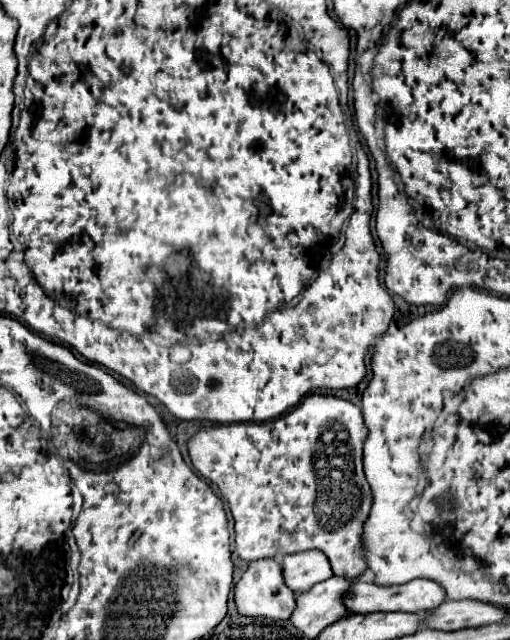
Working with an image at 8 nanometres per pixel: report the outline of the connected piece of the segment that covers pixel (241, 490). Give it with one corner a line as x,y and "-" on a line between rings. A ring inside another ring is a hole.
308,395
292,413
286,413
284,417
280,419
274,419
274,421
266,421
266,423
230,423
230,425
210,425
210,427
200,427
196,431
194,437
190,437
188,441
188,455
190,455
190,461
194,465
194,469
208,481
216,483
222,497
230,503
230,511
232,511
232,517
234,517
234,531
236,531
236,553
242,561
246,563
252,563
252,561
258,561
258,559
270,559
270,557
276,557
276,553
298,553
298,551
308,551
308,549
318,549
322,551
330,565
332,565
332,571
334,575
338,577
346,577
346,579
358,579
362,577
362,573
366,571
366,565
364,565
364,551
360,551
360,531
362,531
362,525
364,525
364,519
368,517
370,513
370,507
372,507
372,491
370,491
370,485
364,477
364,471
362,471
362,439
366,437
366,429
364,429
364,423
362,423
362,411
346,401
346,399
338,399
338,397
332,397
332,395
-
336,423
342,423
342,425
348,425
348,433
344,433
344,439
334,439
332,445
326,445
322,443
320,435
324,433
324,429
336,425

